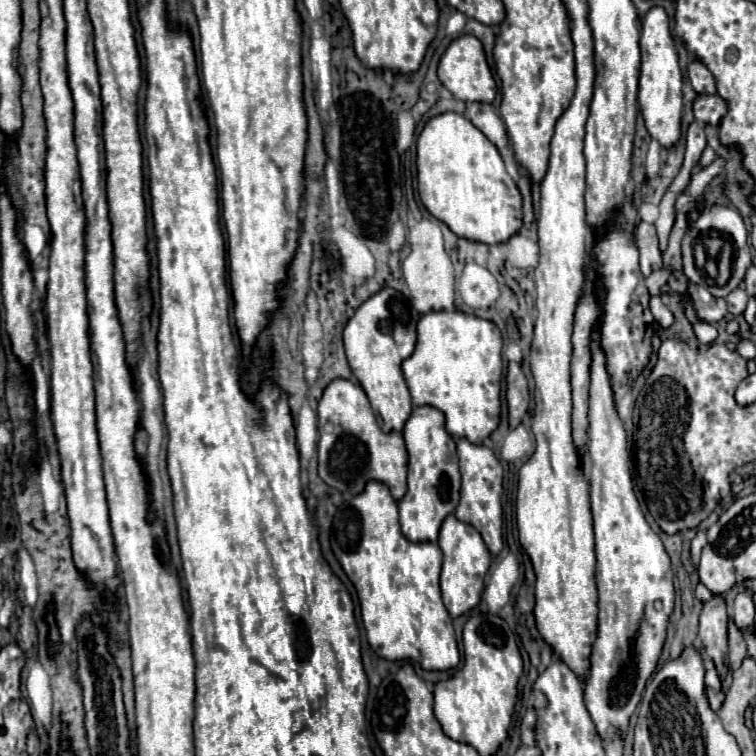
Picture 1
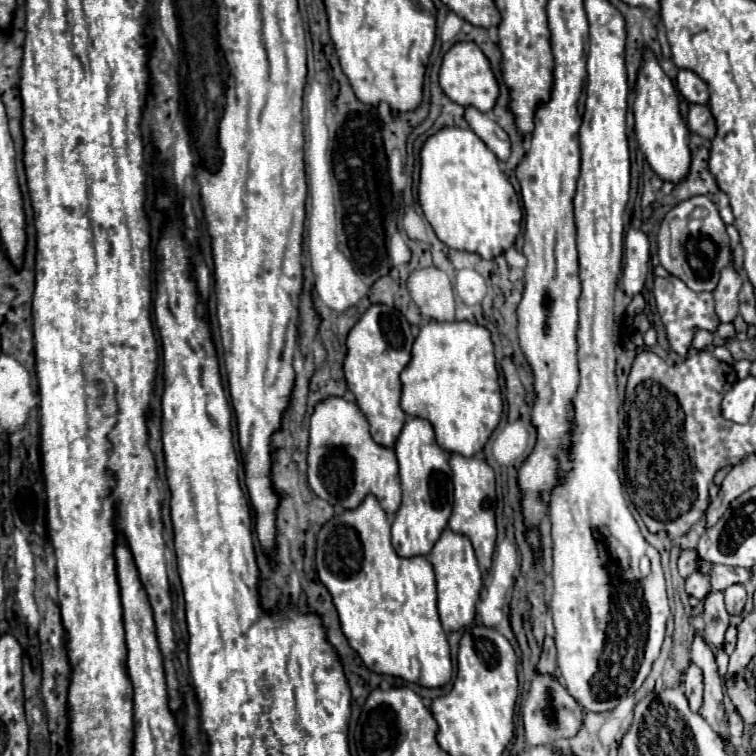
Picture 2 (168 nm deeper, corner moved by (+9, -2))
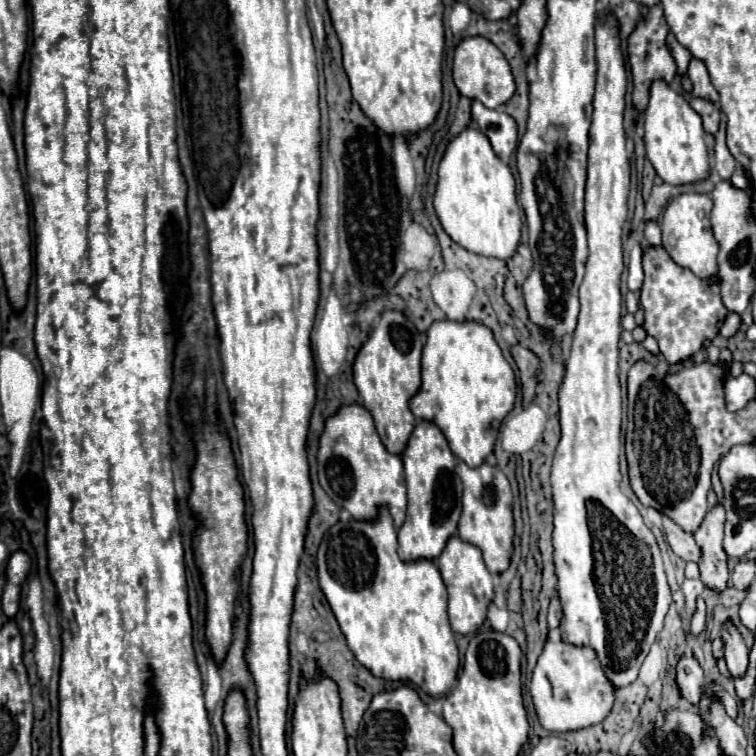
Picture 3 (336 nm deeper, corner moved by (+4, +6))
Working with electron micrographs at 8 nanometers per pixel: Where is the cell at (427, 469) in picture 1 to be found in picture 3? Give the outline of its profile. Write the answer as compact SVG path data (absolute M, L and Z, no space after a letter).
M419 421L401 455L407 481L407 519L399 529L399 557L403 561L433 561L445 549L445 543L457 531L461 515L461 479L455 473L457 457L451 453L445 435L437 425Z

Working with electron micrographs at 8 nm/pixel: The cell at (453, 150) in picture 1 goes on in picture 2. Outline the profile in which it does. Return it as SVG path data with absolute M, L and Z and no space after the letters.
M442 127L424 141L420 149L418 201L442 243L458 251L478 253L484 259L506 251L520 231L518 195L498 167L496 155L470 129Z

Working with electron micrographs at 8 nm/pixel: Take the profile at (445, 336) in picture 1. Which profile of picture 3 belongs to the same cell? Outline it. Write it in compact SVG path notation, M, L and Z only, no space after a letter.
M435 321L427 331L427 345L423 349L423 385L419 393L409 401L413 415L421 421L437 425L449 441L453 455L469 467L479 467L485 463L487 455L493 453L495 439L505 415L513 409L517 397L517 381L511 365L503 357L499 345L493 339L489 327L475 321Z

